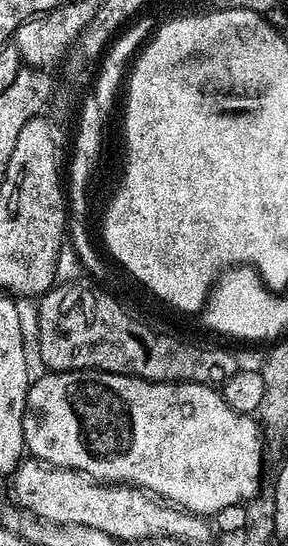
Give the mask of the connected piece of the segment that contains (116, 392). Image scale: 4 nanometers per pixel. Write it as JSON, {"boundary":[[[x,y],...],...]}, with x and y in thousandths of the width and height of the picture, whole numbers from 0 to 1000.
{"boundary":[[[205,678],[149,683],[149,692],[115,694],[90,727],[83,755],[83,806],[90,822],[135,848],[201,853],[215,861],[281,861],[285,866],[337,875],[358,886],[448,886],[531,905],[538,912],[587,919],[625,934],[660,941],[740,945],[764,930],[854,923],[896,905],[910,883],[910,828],[917,830],[913,786],[892,764],[837,758],[771,731],[747,709],[677,700],[521,700],[507,692],[476,692],[465,685],[392,685],[372,678]]]}

